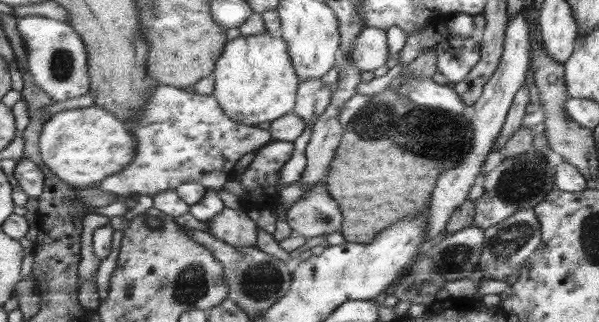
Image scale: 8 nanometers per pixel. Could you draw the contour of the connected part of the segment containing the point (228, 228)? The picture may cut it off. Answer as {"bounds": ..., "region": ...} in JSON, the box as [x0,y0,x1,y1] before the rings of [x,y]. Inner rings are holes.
{"bounds":[208,209,257,246],"region":[[[225,209],[208,222],[213,237],[234,246],[256,245],[257,225],[242,209]]]}

